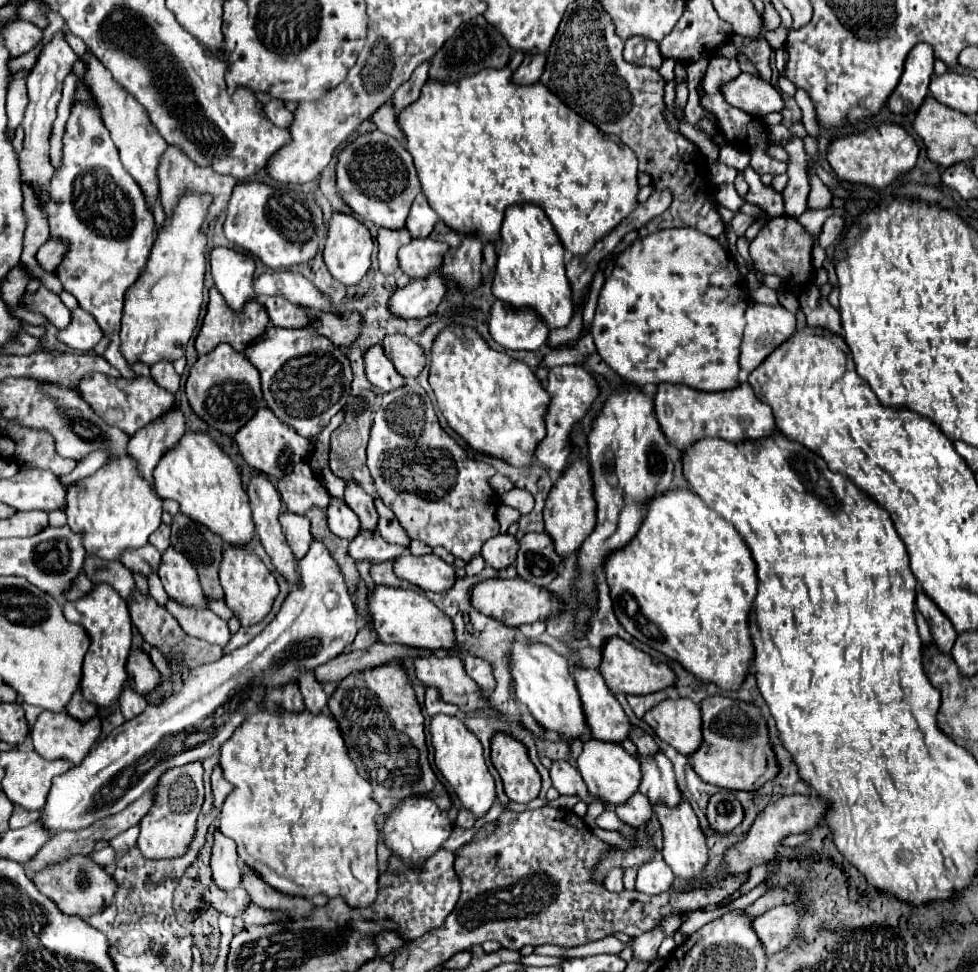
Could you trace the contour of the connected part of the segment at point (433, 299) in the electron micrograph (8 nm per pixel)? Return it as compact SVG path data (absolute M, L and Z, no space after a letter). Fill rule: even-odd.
M440 273L430 275L426 281L414 279L406 287L396 289L388 301L388 311L398 319L420 319L436 311L440 299L446 293L446 281L440 279Z

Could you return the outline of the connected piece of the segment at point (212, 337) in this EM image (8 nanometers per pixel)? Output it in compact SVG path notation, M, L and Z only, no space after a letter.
M212 287L212 289L210 289L208 311L206 311L204 323L202 323L200 333L198 333L198 337L196 337L196 343L194 343L194 345L196 345L196 351L198 351L200 355L202 355L202 353L208 353L208 351L212 351L212 347L216 347L218 343L228 343L228 345L232 345L236 351L244 351L246 345L248 345L252 339L260 337L260 335L266 331L268 323L270 323L268 313L264 311L264 305L260 305L256 299L250 299L248 303L244 303L244 311L242 311L242 313L236 313L236 311L232 311L232 309L226 305L224 297Z

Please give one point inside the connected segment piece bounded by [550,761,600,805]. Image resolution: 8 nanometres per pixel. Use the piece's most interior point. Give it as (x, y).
(565, 778)

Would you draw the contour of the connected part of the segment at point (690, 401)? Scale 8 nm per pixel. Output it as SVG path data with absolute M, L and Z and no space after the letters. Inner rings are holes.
M746 381L736 389L720 393L706 393L688 385L660 383L658 393L654 397L654 411L658 415L658 423L664 435L680 453L684 453L698 439L704 437L718 437L730 443L740 443L746 439L756 441L778 433L772 409L754 395L752 387Z

